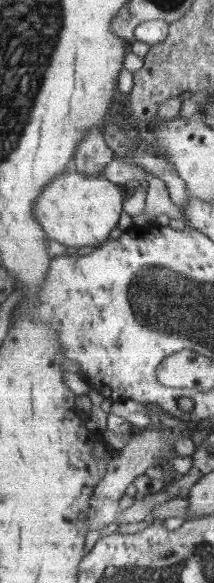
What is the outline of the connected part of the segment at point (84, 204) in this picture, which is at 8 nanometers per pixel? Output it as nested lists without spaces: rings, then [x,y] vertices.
[[[71,167],[42,189],[34,201],[34,216],[51,239],[72,252],[80,246],[98,248],[118,233],[126,201],[122,195],[122,187],[103,175],[87,175]]]

